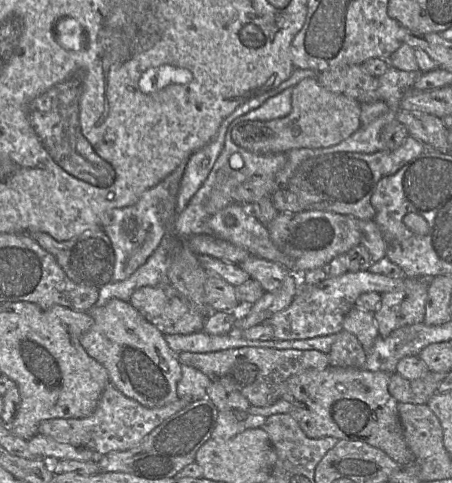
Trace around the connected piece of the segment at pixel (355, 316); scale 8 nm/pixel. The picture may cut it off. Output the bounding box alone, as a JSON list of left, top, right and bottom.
[342,306,379,351]

